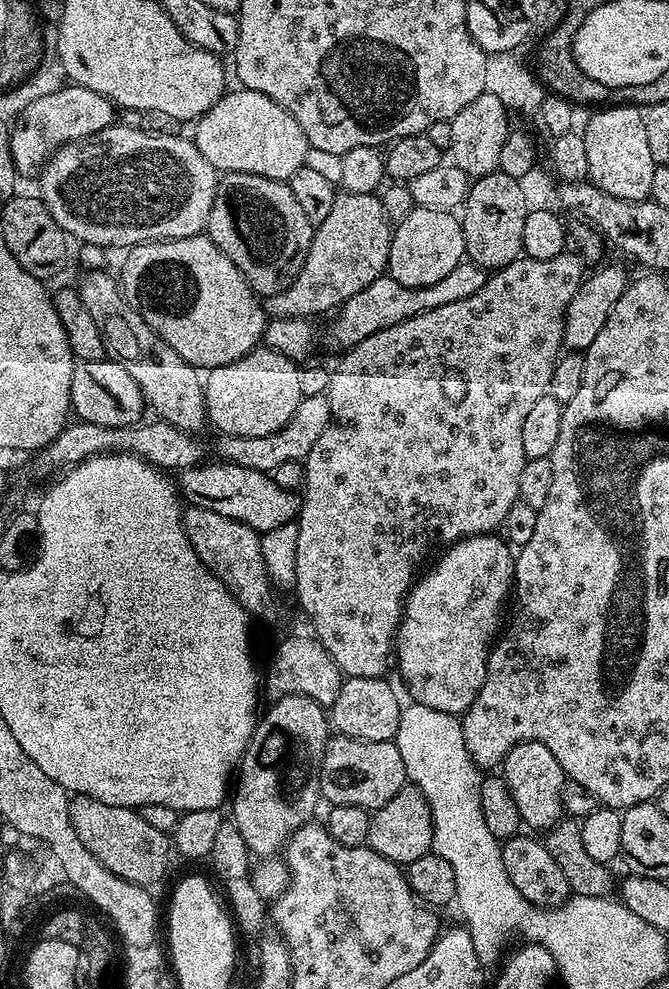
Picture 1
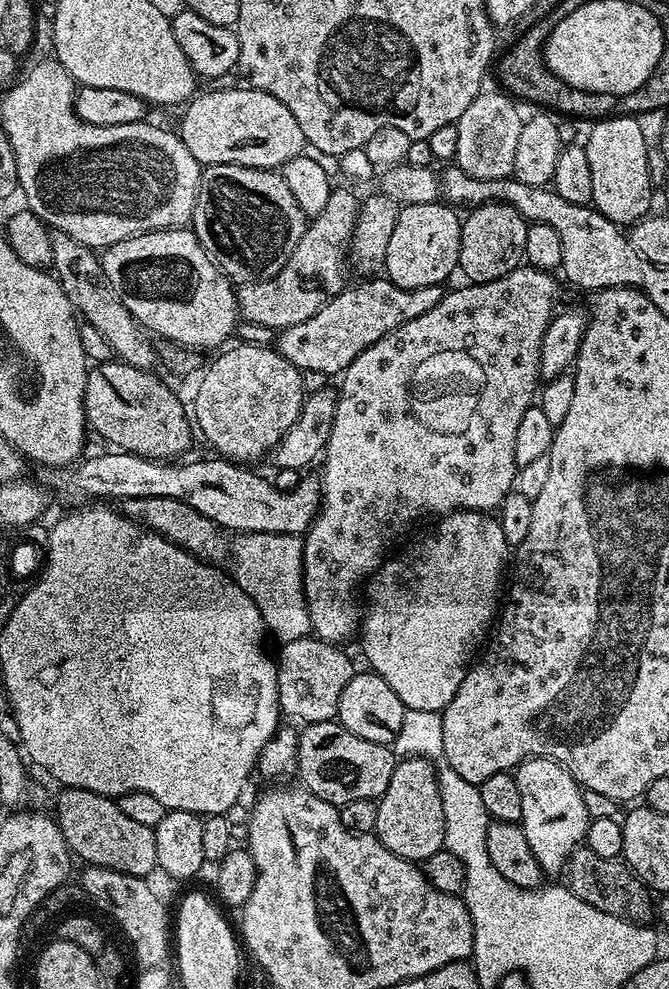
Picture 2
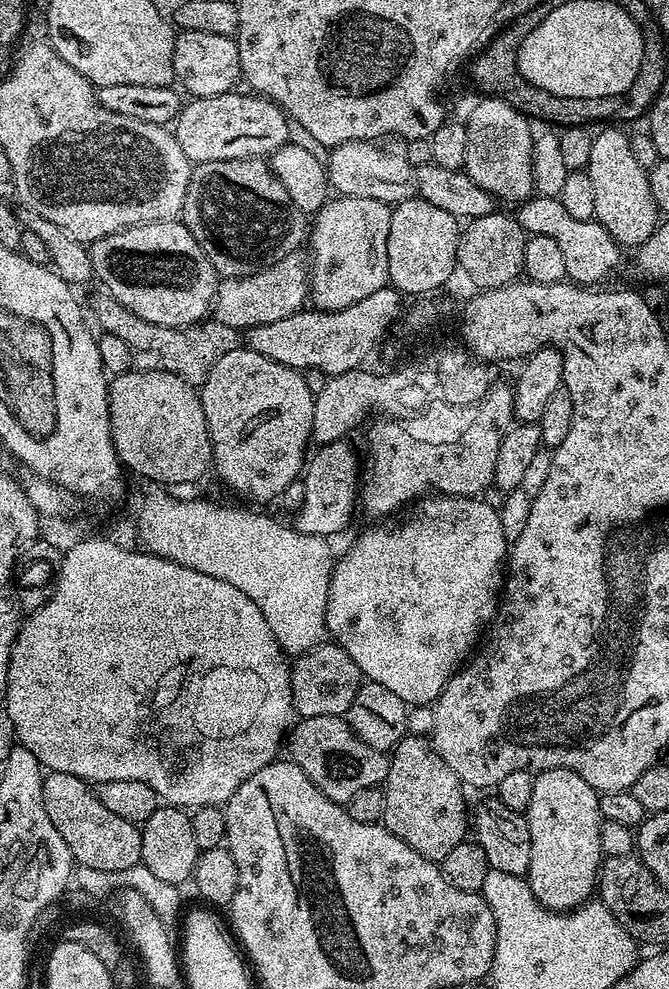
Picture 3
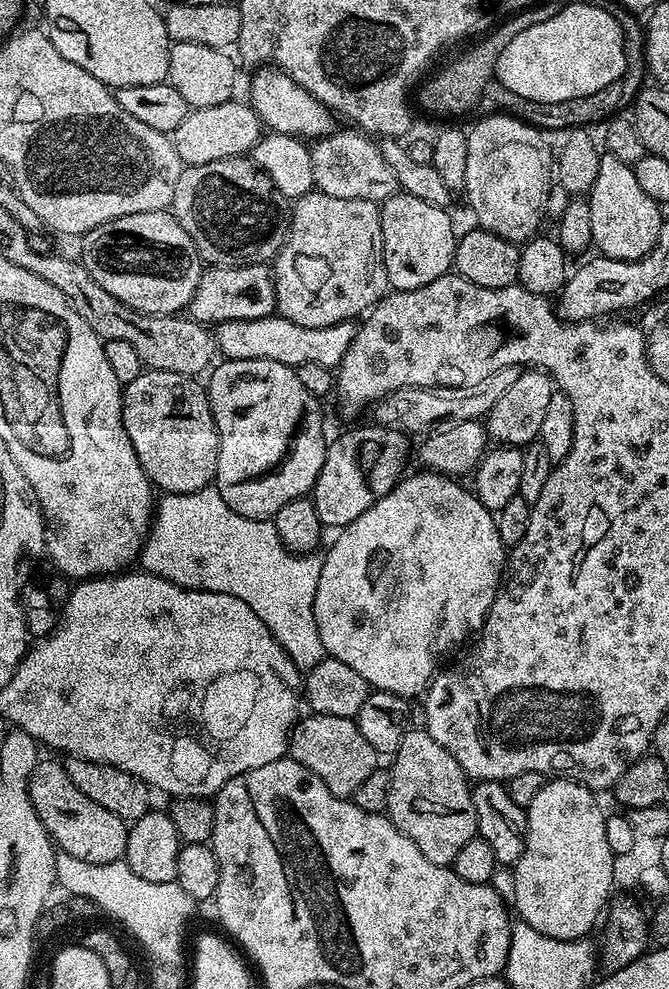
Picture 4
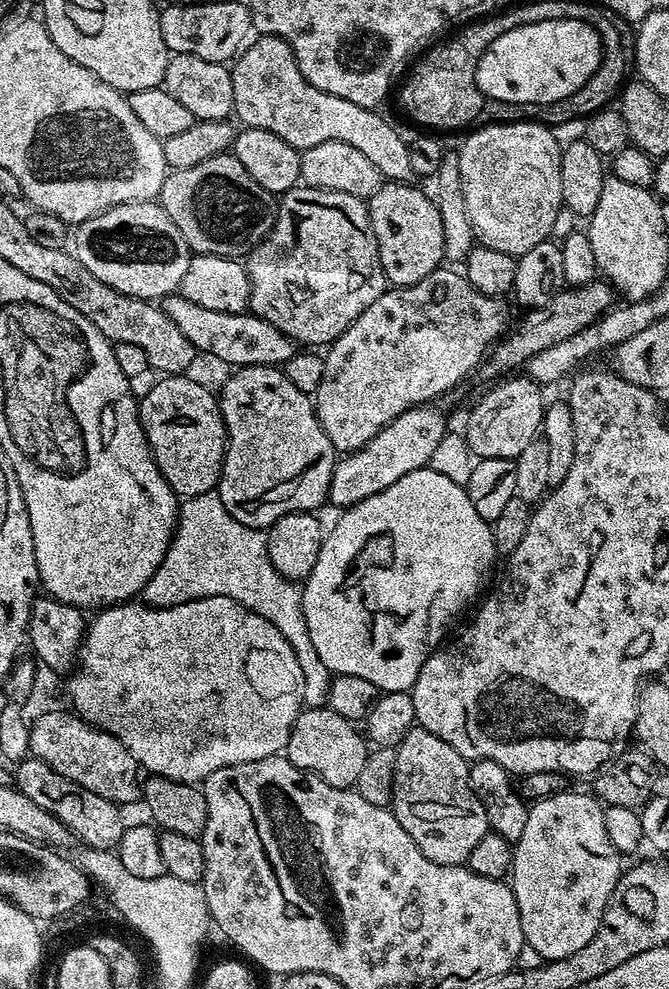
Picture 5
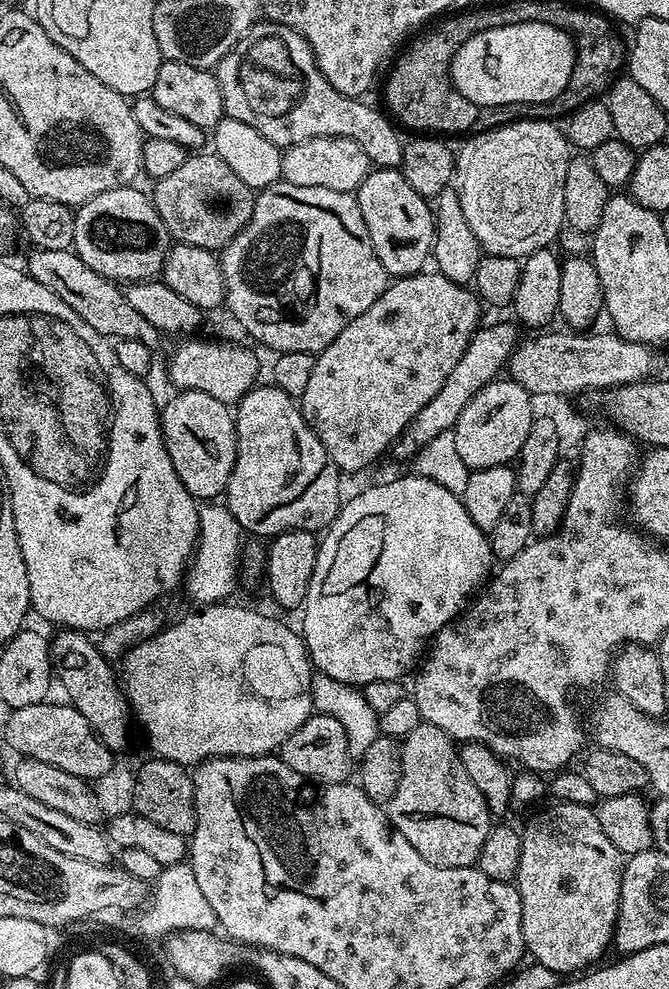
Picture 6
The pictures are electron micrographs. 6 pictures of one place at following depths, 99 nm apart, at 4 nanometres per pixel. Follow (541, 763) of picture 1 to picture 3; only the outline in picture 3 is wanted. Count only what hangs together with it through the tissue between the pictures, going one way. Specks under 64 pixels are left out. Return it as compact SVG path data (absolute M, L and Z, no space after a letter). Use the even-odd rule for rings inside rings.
M554 768L537 771L535 778L534 788L530 793L530 806L526 813L528 829L530 830L530 866L528 867L526 879L534 898L538 900L542 907L549 908L551 912L571 912L573 908L579 908L580 905L589 903L591 896L588 895L590 895L591 892L593 895L598 888L598 877L602 863L602 853L600 850L600 825L602 823L600 797L596 789L587 785L585 779L580 778L572 769Z

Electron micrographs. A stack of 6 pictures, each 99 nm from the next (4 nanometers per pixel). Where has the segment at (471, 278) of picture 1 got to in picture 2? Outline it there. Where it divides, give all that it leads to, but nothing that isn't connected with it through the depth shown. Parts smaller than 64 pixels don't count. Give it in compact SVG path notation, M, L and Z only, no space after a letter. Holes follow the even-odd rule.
M364 278L361 284L345 287L314 318L306 318L306 322L298 322L298 326L281 328L278 332L279 352L301 373L306 370L318 370L329 378L342 374L378 338L386 338L398 326L410 322L410 318L418 318L418 314L426 314L426 310L434 310L445 294L441 285L425 288L403 288L387 278Z

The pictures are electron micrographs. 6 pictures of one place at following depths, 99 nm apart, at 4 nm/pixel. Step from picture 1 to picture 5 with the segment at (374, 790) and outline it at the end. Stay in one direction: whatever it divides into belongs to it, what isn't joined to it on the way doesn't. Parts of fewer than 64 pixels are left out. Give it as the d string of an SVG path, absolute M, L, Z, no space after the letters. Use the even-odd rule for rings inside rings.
M304 708L290 730L286 758L330 786L352 788L358 782L358 774L362 774L362 766L366 766L370 751L369 741L356 728L359 727L353 721L342 718L333 708Z

